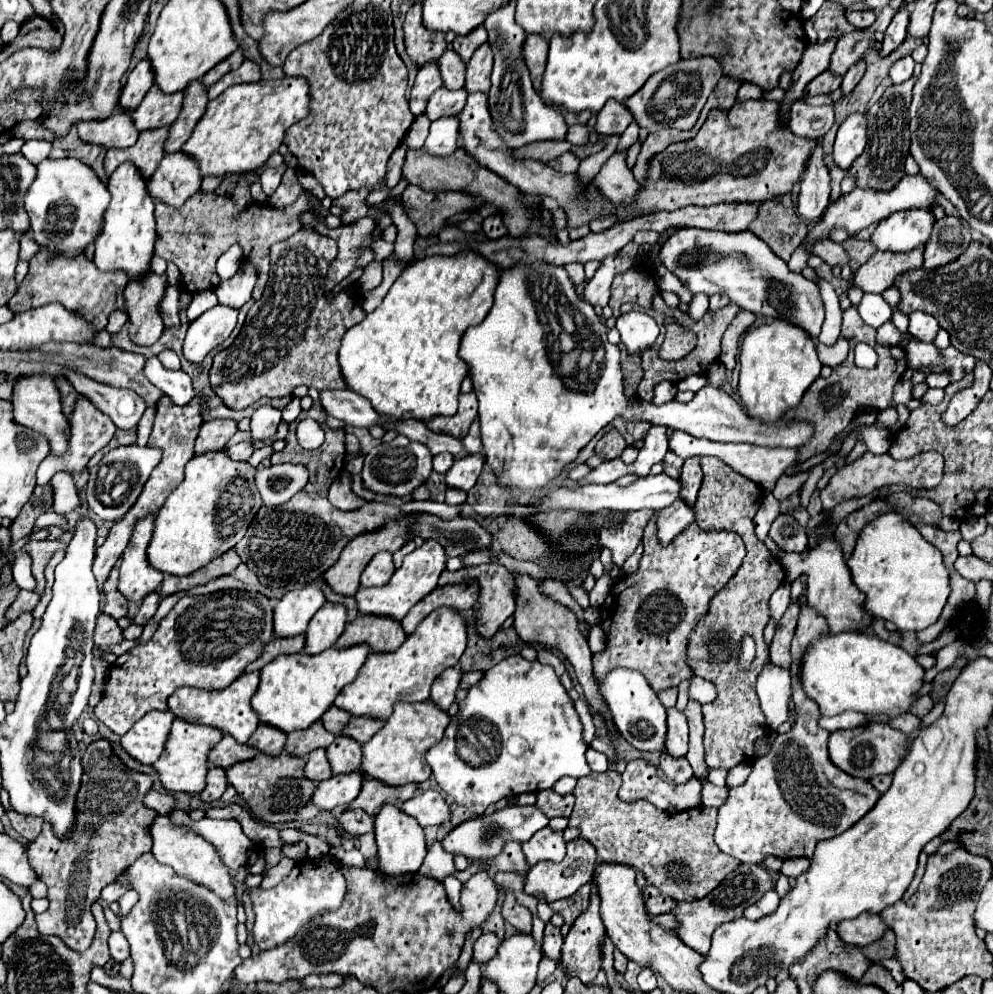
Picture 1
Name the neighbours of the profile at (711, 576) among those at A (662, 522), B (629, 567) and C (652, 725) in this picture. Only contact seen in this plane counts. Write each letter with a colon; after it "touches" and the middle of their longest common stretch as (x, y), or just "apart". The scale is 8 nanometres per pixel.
A: touches (673, 538)
B: touches (639, 560)
C: touches (632, 670)

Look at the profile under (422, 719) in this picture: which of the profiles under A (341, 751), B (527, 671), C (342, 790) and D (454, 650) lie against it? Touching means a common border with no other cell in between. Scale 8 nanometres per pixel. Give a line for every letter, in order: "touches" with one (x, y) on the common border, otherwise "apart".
A: touches (360, 758)
B: touches (434, 745)
C: touches (361, 774)
D: touches (404, 702)

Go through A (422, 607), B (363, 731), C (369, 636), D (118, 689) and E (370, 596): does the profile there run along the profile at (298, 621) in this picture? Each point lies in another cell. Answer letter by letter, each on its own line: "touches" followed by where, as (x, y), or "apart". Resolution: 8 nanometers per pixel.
A: apart
B: apart
C: apart
D: touches (272, 618)
E: apart

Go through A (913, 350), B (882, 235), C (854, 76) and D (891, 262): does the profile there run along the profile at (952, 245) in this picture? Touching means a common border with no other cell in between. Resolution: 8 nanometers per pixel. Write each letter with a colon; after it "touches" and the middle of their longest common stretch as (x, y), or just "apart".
A: apart
B: touches (930, 233)
C: apart
D: touches (923, 257)

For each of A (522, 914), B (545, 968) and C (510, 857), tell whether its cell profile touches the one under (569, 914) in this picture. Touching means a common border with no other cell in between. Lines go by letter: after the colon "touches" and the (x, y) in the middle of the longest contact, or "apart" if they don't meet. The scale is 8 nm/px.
A: apart
B: apart
C: apart

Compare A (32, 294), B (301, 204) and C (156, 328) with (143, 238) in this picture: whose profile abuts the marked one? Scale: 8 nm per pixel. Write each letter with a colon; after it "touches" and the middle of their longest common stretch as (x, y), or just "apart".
A: touches (110, 272)
B: touches (154, 218)
C: touches (141, 280)

